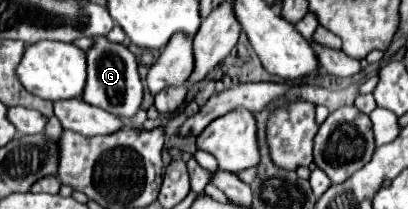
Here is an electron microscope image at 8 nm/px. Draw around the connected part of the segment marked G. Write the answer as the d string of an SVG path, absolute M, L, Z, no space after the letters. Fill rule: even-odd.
M106 36L92 38L92 46L86 50L88 58L88 80L82 98L98 108L104 108L106 112L130 118L136 114L142 102L142 80L138 76L138 60L124 44L110 42Z

